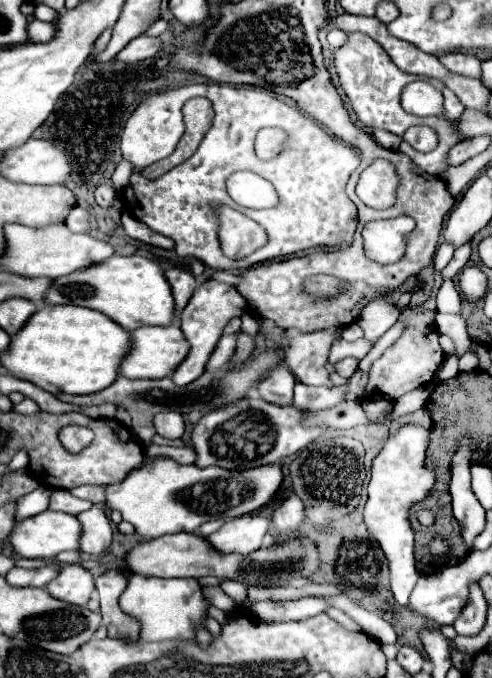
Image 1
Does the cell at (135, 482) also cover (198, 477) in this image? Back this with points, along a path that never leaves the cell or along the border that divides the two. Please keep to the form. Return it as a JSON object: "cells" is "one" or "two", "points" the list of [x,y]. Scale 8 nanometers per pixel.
{"cells":"one","points":[[167,485]]}

